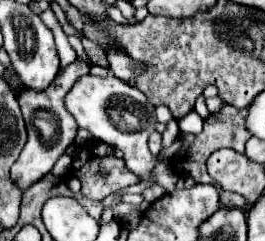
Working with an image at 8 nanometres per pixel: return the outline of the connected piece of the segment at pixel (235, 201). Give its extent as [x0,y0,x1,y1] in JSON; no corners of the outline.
[218,188,246,208]

